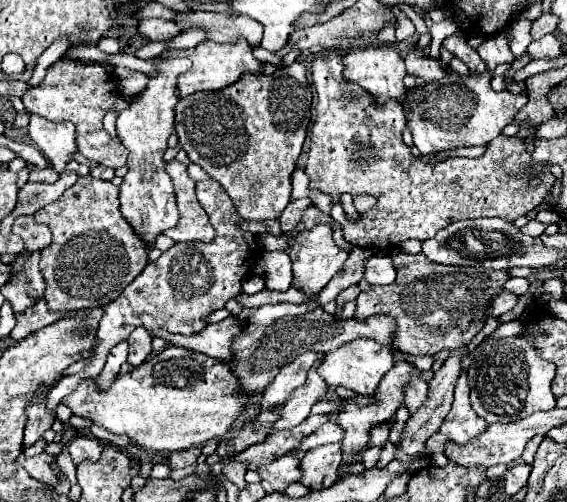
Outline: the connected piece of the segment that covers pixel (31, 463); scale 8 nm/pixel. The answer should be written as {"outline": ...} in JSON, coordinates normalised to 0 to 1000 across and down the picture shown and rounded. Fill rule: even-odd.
{"outline":[[[74,900],[67,908],[46,908],[46,904],[35,904],[32,916],[28,916],[56,952],[78,960],[78,964],[88,964],[88,968],[99,968],[102,964],[102,952],[95,948],[92,932],[88,932],[88,920],[92,920],[92,908]]]}

